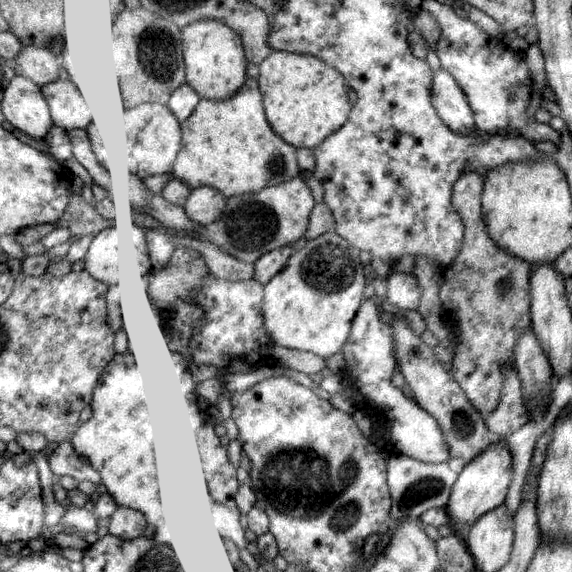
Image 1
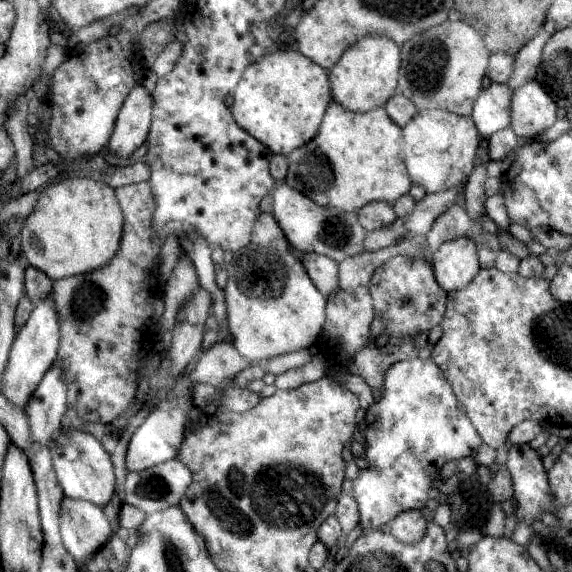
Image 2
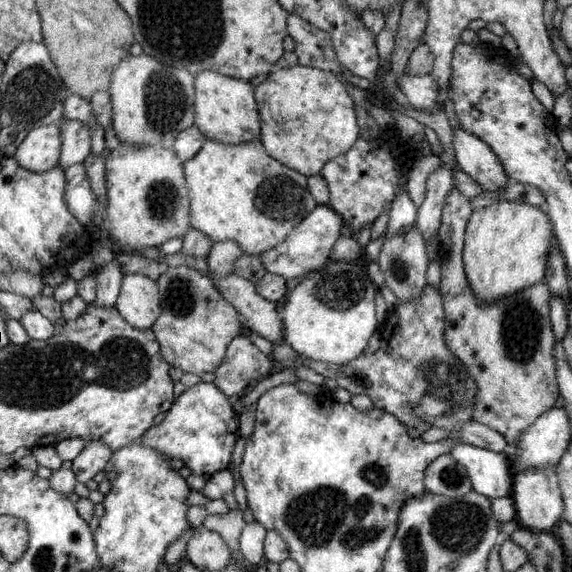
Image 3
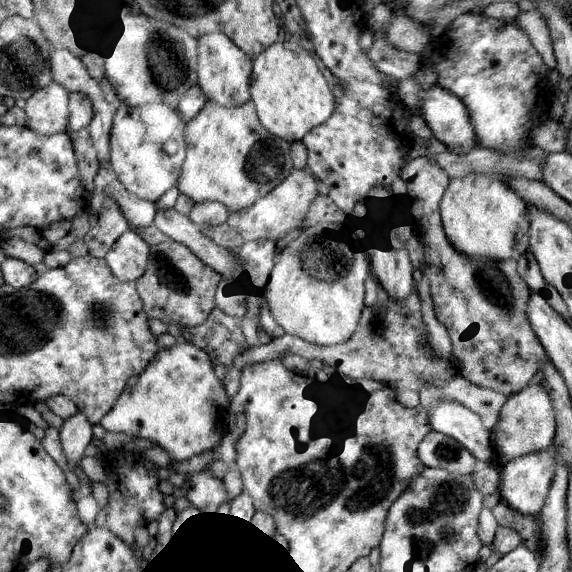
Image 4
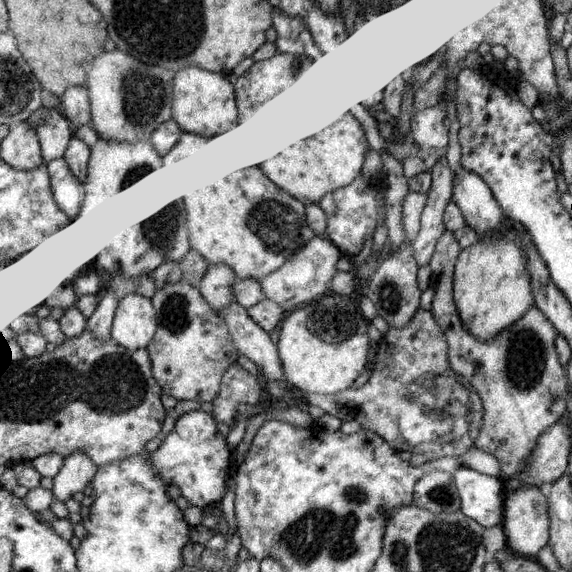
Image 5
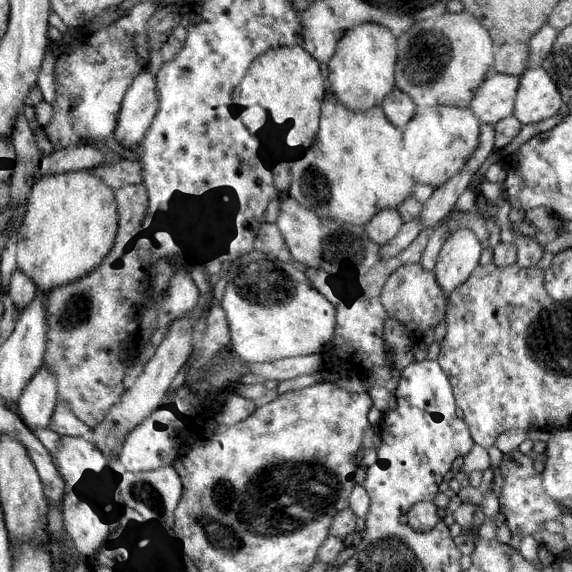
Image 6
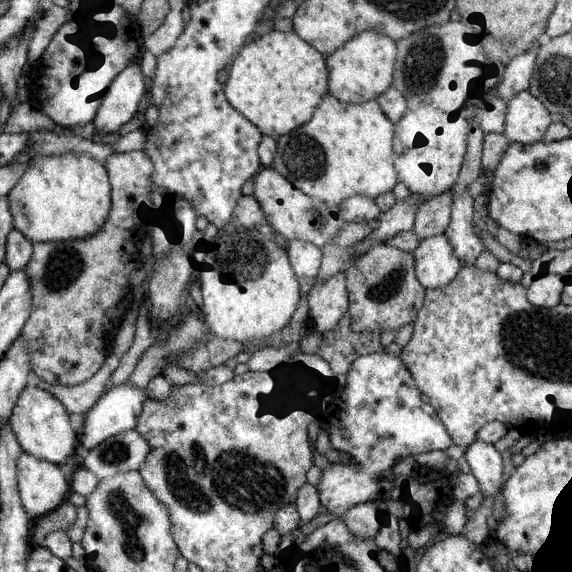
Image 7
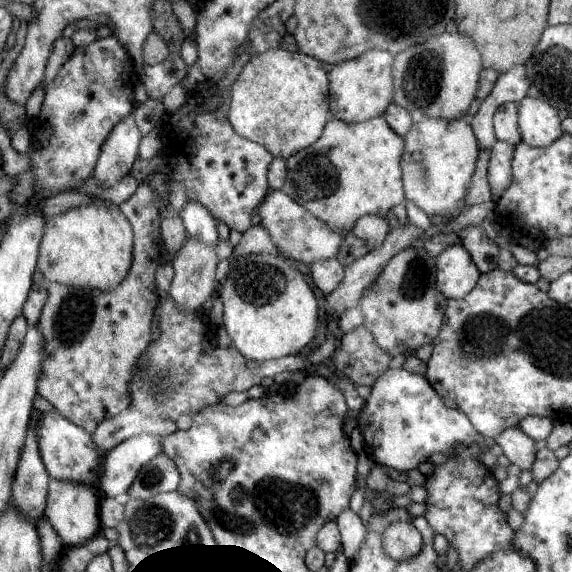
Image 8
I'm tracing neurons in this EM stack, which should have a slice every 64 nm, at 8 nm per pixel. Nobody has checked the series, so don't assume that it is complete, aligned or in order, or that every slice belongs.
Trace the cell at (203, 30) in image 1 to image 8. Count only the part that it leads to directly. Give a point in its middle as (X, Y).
(360, 90)

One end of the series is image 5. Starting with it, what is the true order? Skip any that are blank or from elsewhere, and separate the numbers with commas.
5, 3, 8, 4, 7, 2, 6, 1

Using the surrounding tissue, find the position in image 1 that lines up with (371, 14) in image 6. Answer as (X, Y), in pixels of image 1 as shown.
(205, 15)

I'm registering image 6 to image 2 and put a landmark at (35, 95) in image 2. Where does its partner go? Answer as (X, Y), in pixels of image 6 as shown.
(31, 91)

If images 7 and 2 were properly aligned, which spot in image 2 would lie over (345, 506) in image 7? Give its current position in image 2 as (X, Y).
(386, 517)

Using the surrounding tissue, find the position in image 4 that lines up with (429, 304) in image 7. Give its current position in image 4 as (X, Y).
(130, 292)

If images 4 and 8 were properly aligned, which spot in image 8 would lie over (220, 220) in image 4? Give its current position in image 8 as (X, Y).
(361, 231)

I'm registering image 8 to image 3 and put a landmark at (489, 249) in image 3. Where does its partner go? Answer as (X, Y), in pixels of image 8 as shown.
(107, 253)

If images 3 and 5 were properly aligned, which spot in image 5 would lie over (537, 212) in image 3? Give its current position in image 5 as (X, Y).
(522, 247)

